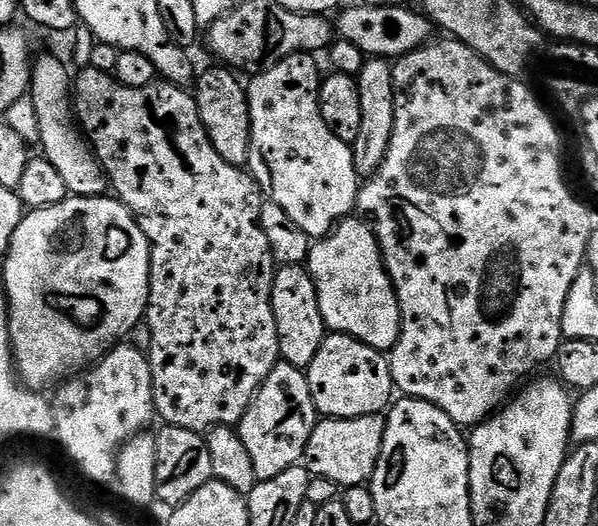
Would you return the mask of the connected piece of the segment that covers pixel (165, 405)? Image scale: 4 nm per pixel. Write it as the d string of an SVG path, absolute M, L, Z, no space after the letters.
M89 66L83 68L83 72L79 76L77 73L72 80L72 107L76 123L82 129L94 157L106 171L113 195L138 219L140 230L144 230L150 243L150 305L146 307L144 322L148 330L152 330L152 346L148 355L157 419L171 428L187 428L193 432L237 426L253 402L254 395L268 378L268 374L272 374L274 367L280 363L276 318L272 314L272 282L276 265L272 250L268 246L268 238L260 226L260 210L264 203L262 187L254 181L246 168L232 166L232 162L224 162L224 158L216 154L216 146L212 146L204 130L204 122L200 122L194 97L185 87L169 82L155 82L143 88L129 88L111 73L101 72Z

